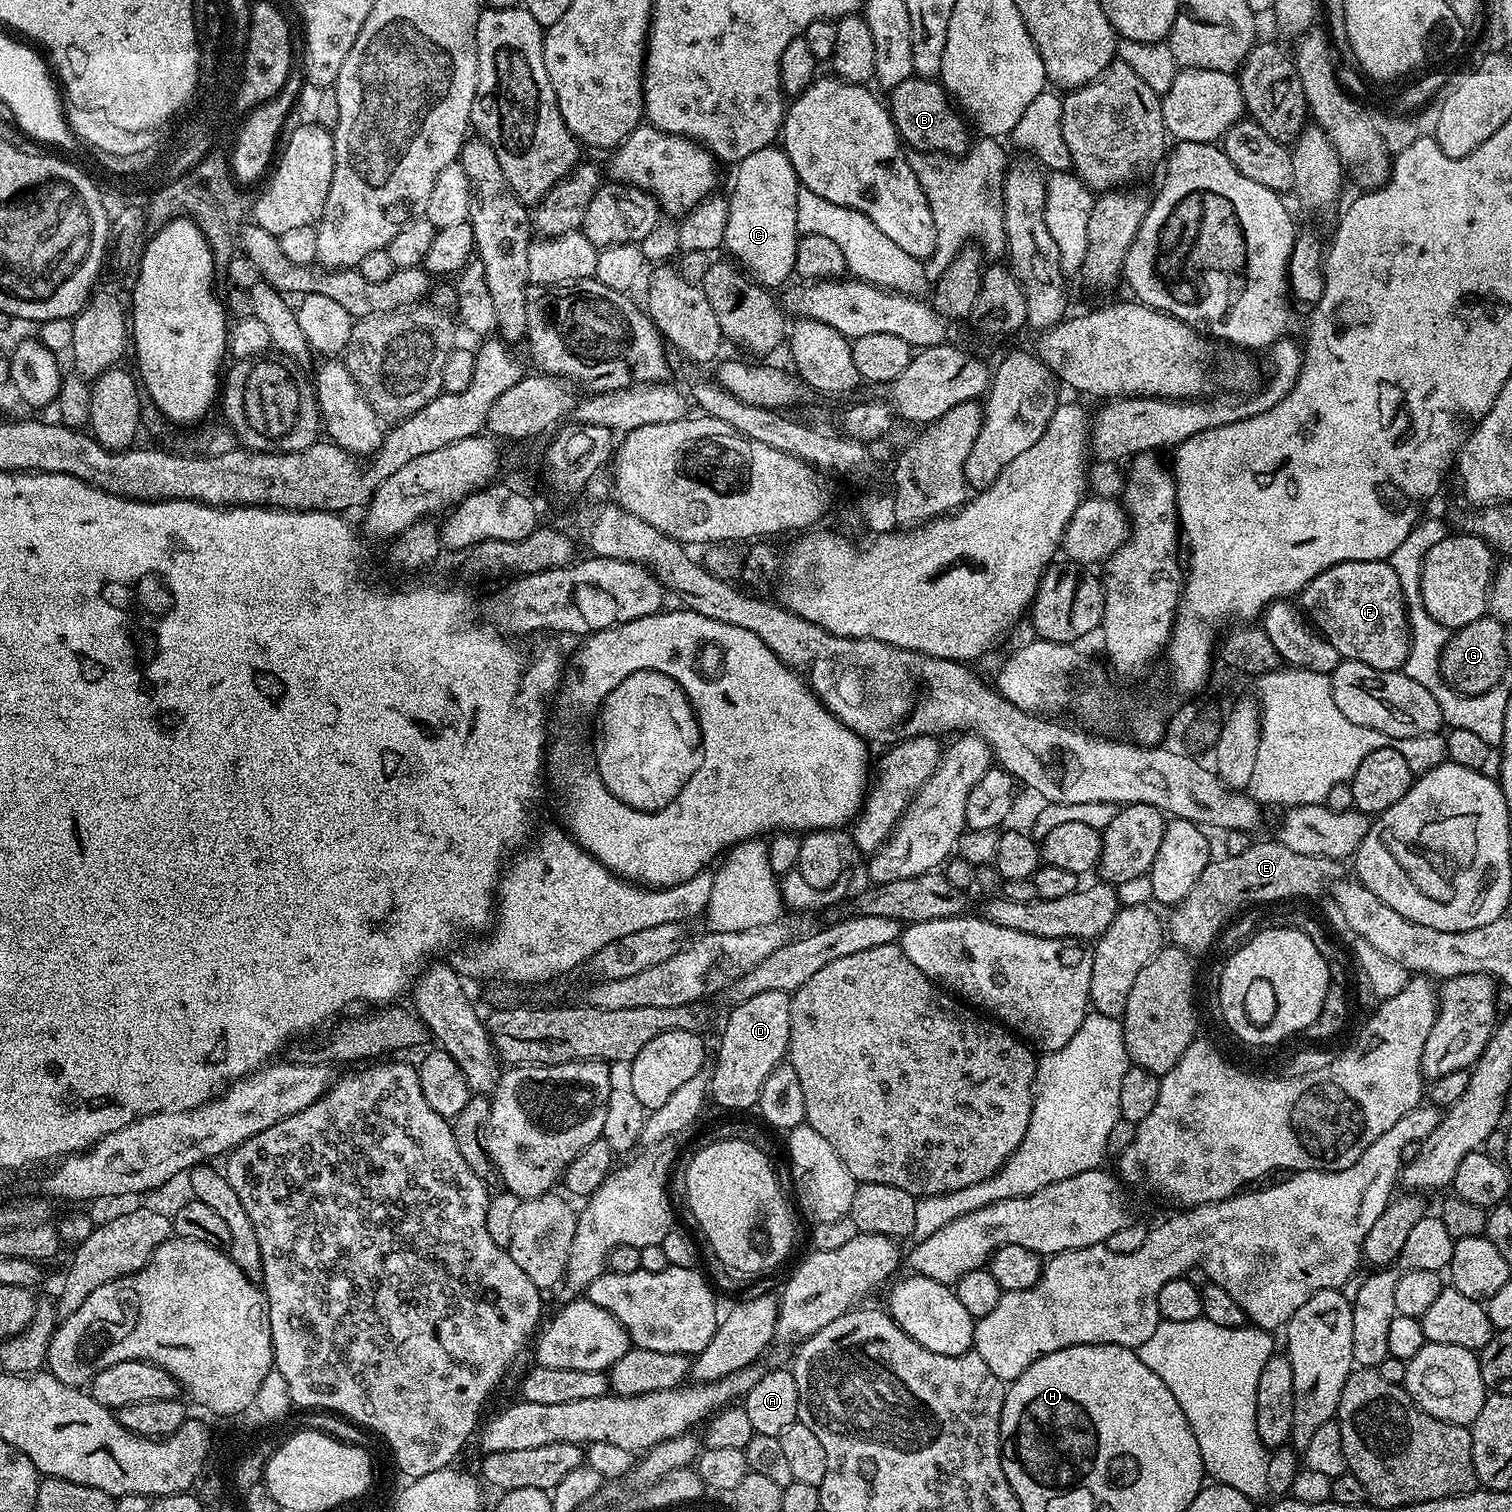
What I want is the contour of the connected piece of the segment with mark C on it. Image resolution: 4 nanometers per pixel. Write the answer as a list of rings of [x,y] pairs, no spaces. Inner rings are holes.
[[[770,146],[740,160],[733,172],[723,247],[756,283],[775,288],[792,278],[796,268],[800,237],[797,226],[800,183],[796,171],[781,147]]]

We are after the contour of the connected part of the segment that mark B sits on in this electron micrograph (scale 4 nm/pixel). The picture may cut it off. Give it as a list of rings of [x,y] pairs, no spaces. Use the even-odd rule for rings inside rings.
[[[913,74],[909,80],[898,82],[898,86],[887,93],[886,103],[900,139],[909,149],[916,148],[912,150],[917,153],[935,152],[949,156],[960,156],[968,151],[969,125],[958,111],[957,105],[944,91],[944,85],[935,79]]]

